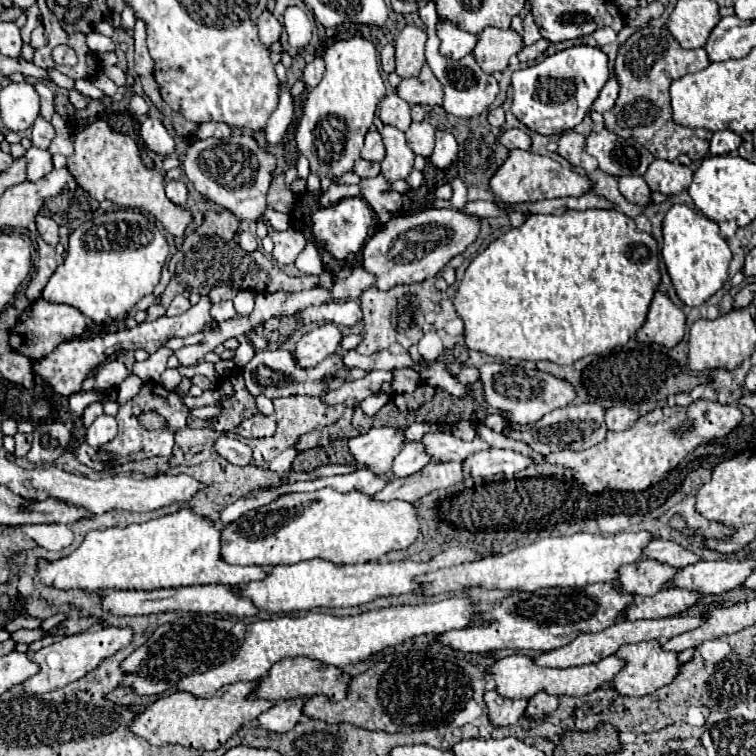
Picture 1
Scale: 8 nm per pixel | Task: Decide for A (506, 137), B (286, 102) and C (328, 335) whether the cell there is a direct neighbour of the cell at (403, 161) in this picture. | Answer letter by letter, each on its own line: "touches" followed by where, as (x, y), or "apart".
A: apart
B: apart
C: apart

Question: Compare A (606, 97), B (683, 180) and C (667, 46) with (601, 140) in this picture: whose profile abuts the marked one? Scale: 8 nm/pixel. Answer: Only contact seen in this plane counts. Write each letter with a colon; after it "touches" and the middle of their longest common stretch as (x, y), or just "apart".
A: apart
B: touches (648, 166)
C: touches (633, 140)

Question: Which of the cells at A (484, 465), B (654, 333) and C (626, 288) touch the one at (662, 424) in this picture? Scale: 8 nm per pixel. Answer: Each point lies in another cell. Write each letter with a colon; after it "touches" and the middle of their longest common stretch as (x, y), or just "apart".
A: touches (514, 451)
B: apart
C: apart

